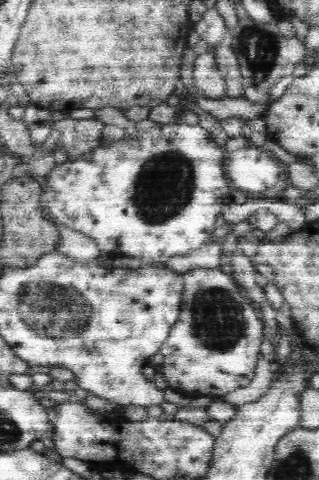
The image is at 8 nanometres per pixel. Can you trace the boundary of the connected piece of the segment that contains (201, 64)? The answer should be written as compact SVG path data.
M213 49L199 50L198 57L194 61L193 76L198 90L207 98L221 99L224 96L227 85L219 72Z

